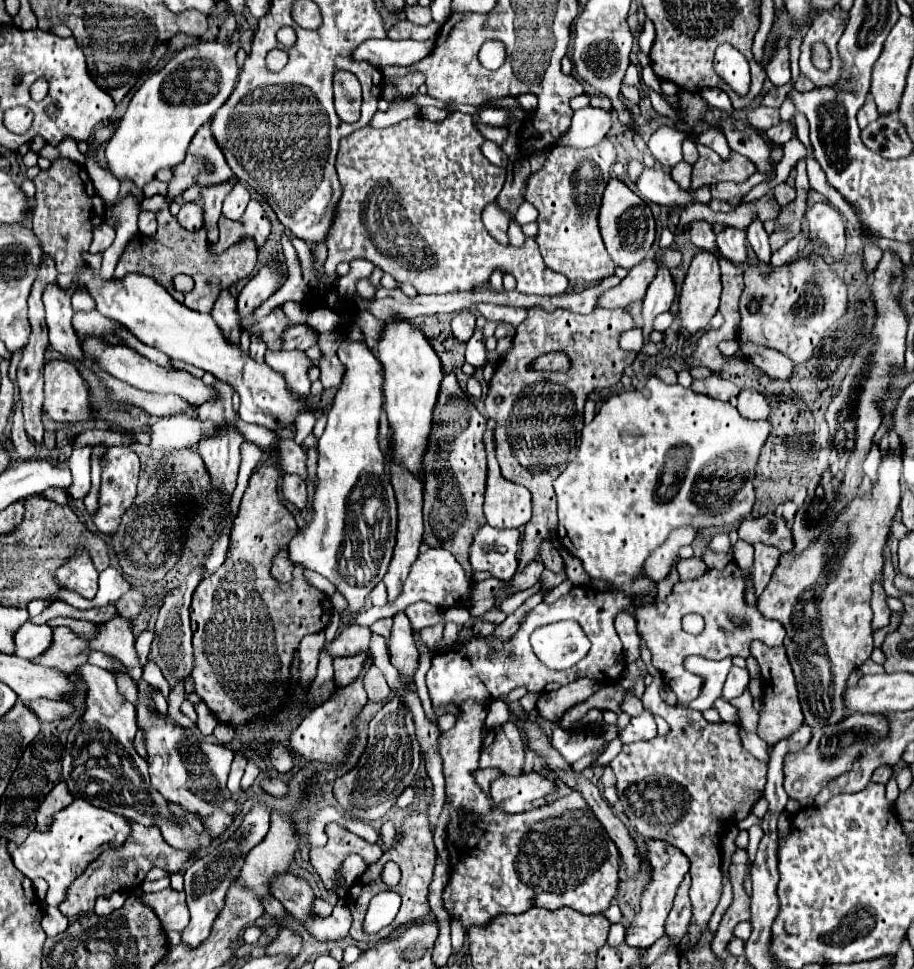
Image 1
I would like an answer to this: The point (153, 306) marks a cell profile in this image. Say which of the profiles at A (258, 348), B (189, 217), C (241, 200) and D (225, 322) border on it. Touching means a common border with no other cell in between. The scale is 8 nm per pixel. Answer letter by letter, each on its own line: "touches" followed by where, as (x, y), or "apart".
A: touches (254, 358)
B: apart
C: apart
D: touches (222, 330)

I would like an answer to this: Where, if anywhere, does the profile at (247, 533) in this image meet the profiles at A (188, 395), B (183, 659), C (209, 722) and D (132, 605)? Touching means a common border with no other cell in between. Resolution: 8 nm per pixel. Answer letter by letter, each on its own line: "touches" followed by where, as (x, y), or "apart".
A: apart
B: touches (191, 627)
C: touches (210, 711)
D: apart

